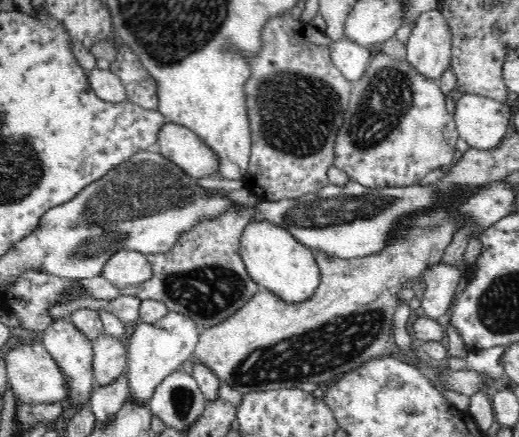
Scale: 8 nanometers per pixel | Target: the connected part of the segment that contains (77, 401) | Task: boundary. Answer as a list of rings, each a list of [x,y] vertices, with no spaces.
[[[63,318],[51,319],[50,326],[42,331],[42,344],[52,355],[53,360],[64,371],[65,379],[69,382],[68,398],[75,408],[86,406],[90,408],[91,396],[93,395],[96,383],[93,375],[93,345],[90,340],[71,322],[65,322]]]

